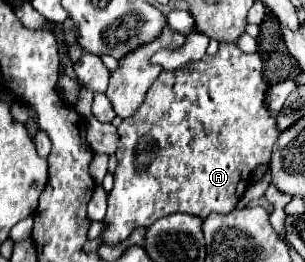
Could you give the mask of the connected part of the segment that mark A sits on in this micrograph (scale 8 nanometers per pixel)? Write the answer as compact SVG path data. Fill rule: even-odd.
M222 43L216 55L205 55L202 61L180 71L162 71L146 93L146 103L136 115L118 125L118 167L114 171L114 189L108 193L104 243L120 243L134 229L152 225L172 213L192 213L200 219L206 219L212 211L220 215L232 213L250 184L252 169L270 161L272 147L278 139L276 123L264 101L266 89L260 55L242 53L236 43Z

